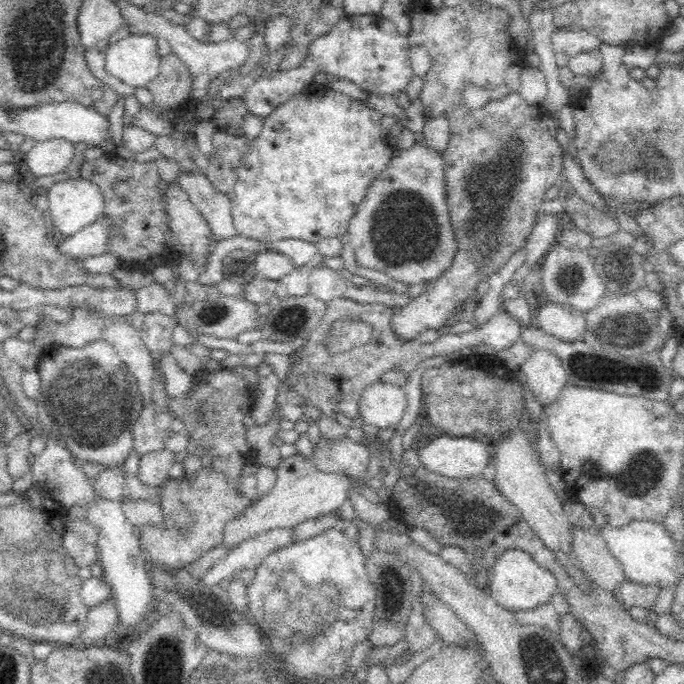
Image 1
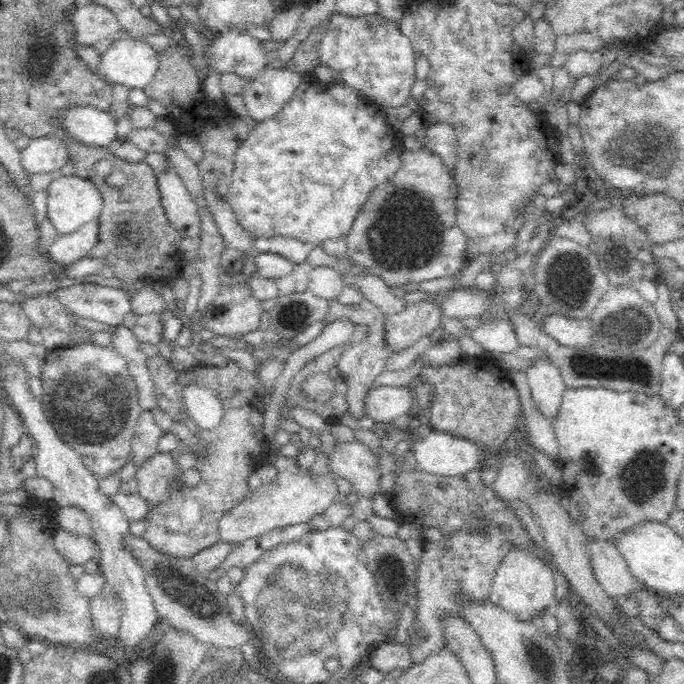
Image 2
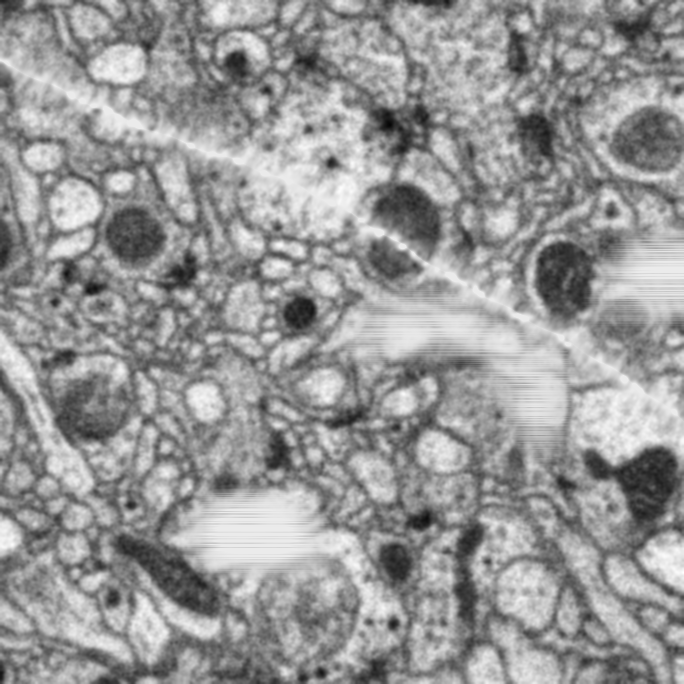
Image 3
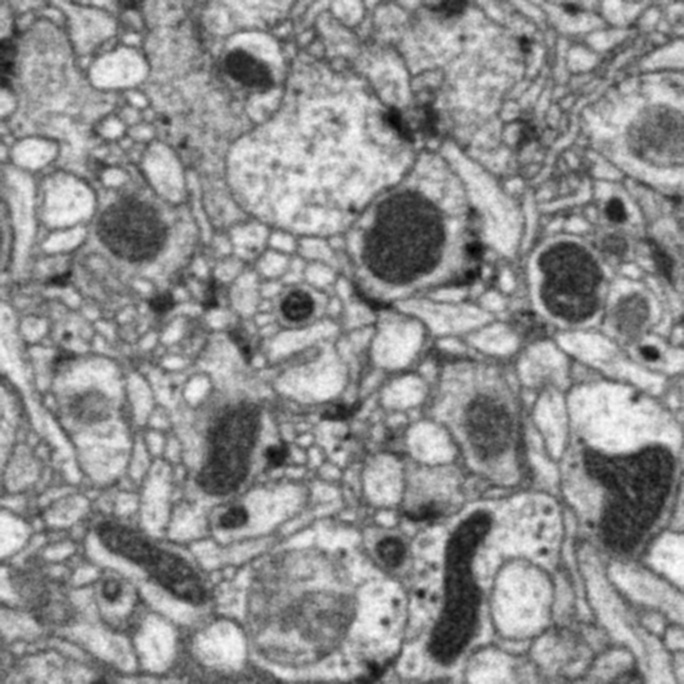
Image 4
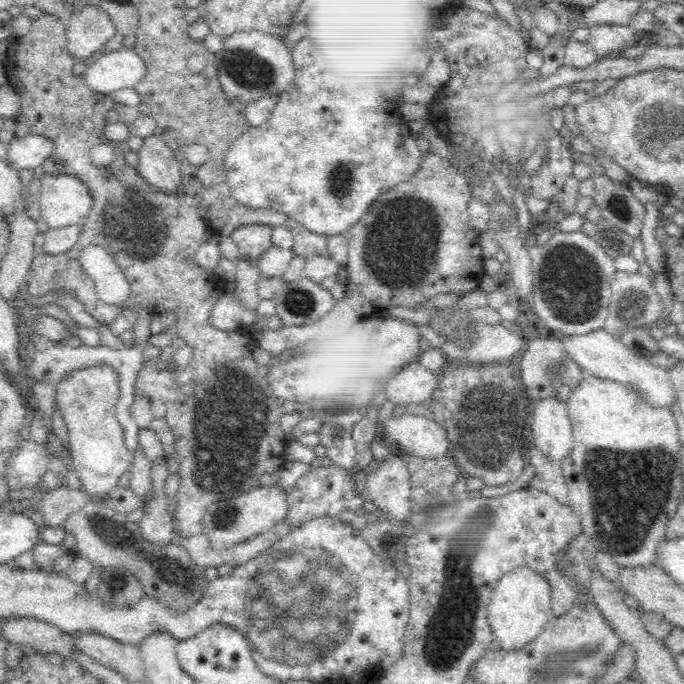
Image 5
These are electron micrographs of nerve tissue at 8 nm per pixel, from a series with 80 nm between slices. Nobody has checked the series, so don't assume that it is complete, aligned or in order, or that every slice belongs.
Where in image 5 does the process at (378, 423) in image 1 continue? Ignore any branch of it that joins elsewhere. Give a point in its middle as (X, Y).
(414, 384)

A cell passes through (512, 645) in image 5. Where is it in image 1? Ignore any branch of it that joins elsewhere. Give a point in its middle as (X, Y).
(518, 584)

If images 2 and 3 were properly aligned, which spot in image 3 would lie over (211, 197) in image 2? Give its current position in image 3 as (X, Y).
(215, 199)

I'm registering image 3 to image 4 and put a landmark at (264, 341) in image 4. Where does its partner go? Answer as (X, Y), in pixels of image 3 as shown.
(268, 343)

